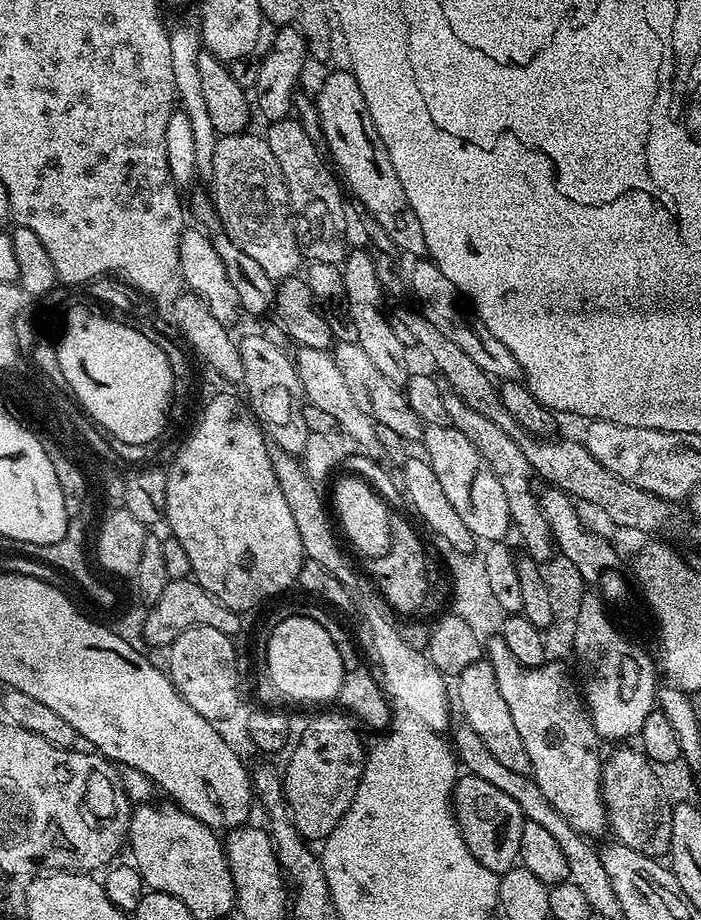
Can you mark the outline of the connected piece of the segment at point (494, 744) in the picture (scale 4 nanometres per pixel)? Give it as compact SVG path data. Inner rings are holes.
M482 658L466 666L455 684L454 696L455 699L456 696L460 699L460 708L464 711L463 723L475 730L478 738L482 738L486 750L490 750L490 754L494 754L494 758L498 758L498 762L502 762L502 766L507 766L509 770L518 774L531 773L530 754L526 754L526 746L522 746L522 737L514 726L514 718L510 718L510 709L506 707L506 701L498 690L498 682L494 679L494 666L490 666L490 662Z

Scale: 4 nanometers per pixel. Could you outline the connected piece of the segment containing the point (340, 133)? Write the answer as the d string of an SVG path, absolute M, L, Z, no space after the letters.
M351 71L332 72L325 78L316 96L316 116L320 119L320 132L328 143L327 155L343 187L356 195L357 202L368 210L367 215L381 224L401 253L406 252L412 258L423 257L426 254L426 240L422 222L410 206L410 198L406 198L402 182L398 182L394 162L390 162L390 154L386 146L382 146L378 130L374 130L374 118L370 118L366 98L362 98L362 90Z

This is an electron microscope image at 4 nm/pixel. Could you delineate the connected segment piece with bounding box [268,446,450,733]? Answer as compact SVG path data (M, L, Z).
M275 446L269 447L268 453L270 466L274 466L274 478L278 478L278 486L282 486L282 498L286 498L290 514L294 514L294 526L298 526L298 538L302 538L305 557L318 562L319 566L324 567L342 586L348 588L354 597L355 607L360 607L360 612L364 615L364 624L368 627L369 638L372 639L372 656L376 659L375 667L378 669L380 687L383 688L385 696L397 705L400 703L409 712L407 715L411 719L426 725L427 728L433 728L435 732L443 733L449 727L448 696L450 700L449 685L448 688L444 685L445 677L431 664L421 649L419 652L414 645L404 641L403 634L396 629L397 613L384 601L371 579L361 569L360 573L348 561L347 554L340 549L341 541L338 539L329 505L325 497L324 500L320 497L320 492L316 489L319 488L317 481L308 477L301 459Z

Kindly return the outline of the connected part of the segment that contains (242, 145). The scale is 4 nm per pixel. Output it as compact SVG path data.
M248 135L220 136L217 139L210 192L220 224L230 242L249 258L254 258L272 280L281 282L295 277L302 268L288 184L282 178L282 166L278 166L278 158L274 158L267 139L263 135Z

